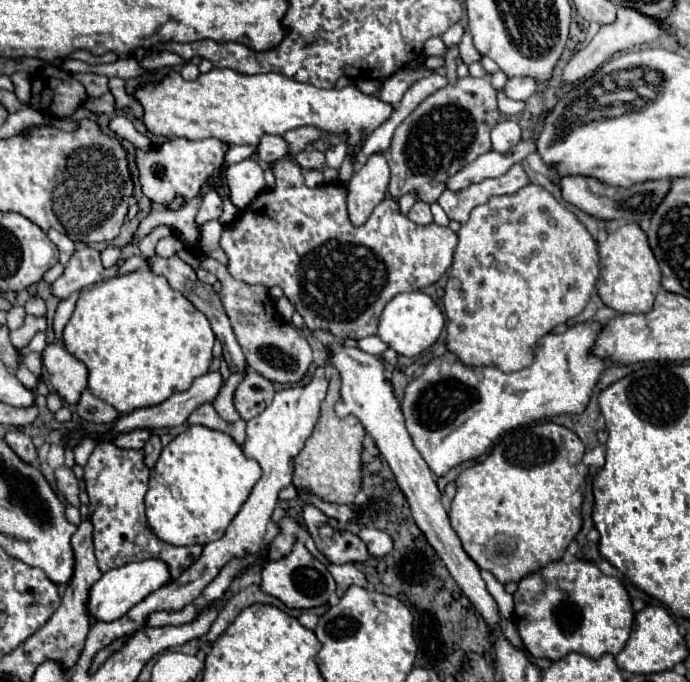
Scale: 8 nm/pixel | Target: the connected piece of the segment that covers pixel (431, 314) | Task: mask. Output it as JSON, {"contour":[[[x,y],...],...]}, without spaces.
{"contour":[[[416,290],[416,292],[398,294],[386,304],[380,316],[378,336],[398,354],[413,358],[420,355],[420,352],[424,352],[426,348],[430,348],[438,340],[442,326],[444,326],[442,310],[436,306],[436,302],[428,294]]]}

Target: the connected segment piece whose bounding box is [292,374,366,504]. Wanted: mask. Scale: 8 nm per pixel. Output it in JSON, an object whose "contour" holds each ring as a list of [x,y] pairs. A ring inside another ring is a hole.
{"contour":[[[334,374],[330,378],[328,396],[322,402],[320,420],[314,426],[314,432],[306,440],[300,454],[294,458],[294,480],[292,480],[292,484],[294,484],[298,494],[310,492],[310,494],[314,494],[326,502],[352,504],[356,494],[360,492],[360,484],[362,484],[360,452],[362,452],[362,440],[364,440],[366,430],[356,416],[346,416],[346,418],[336,416],[334,404],[340,398],[338,392],[340,392],[340,376]]]}

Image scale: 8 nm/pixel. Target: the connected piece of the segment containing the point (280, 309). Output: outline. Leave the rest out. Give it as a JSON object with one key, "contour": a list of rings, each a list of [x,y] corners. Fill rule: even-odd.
{"contour":[[[282,296],[282,298],[278,300],[278,304],[276,304],[276,312],[278,312],[286,322],[290,322],[290,318],[292,318],[292,314],[294,314],[294,306],[290,304],[290,300],[288,300],[286,296]]]}

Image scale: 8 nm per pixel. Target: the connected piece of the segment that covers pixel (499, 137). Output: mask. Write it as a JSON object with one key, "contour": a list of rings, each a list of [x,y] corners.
{"contour":[[[504,120],[504,122],[498,122],[494,128],[492,128],[492,148],[496,152],[506,152],[510,150],[512,146],[516,146],[518,142],[522,140],[522,132],[520,132],[520,126],[512,120]]]}

